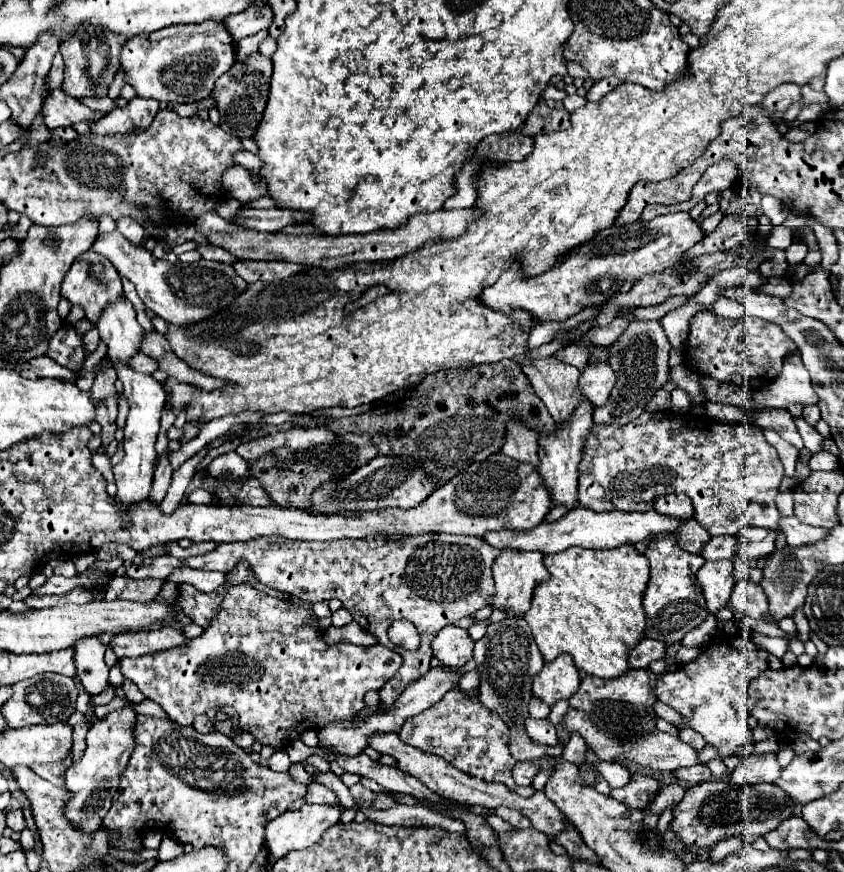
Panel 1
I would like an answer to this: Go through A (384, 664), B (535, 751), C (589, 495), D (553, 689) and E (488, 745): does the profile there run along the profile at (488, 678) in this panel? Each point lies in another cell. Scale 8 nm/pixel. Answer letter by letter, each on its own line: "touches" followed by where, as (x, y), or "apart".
A: apart
B: touches (516, 729)
C: apart
D: touches (533, 678)
E: touches (494, 712)

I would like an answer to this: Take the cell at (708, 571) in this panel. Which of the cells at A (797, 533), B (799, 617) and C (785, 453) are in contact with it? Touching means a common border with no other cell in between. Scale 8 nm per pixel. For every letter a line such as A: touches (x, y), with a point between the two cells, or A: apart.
A: apart
B: apart
C: apart

